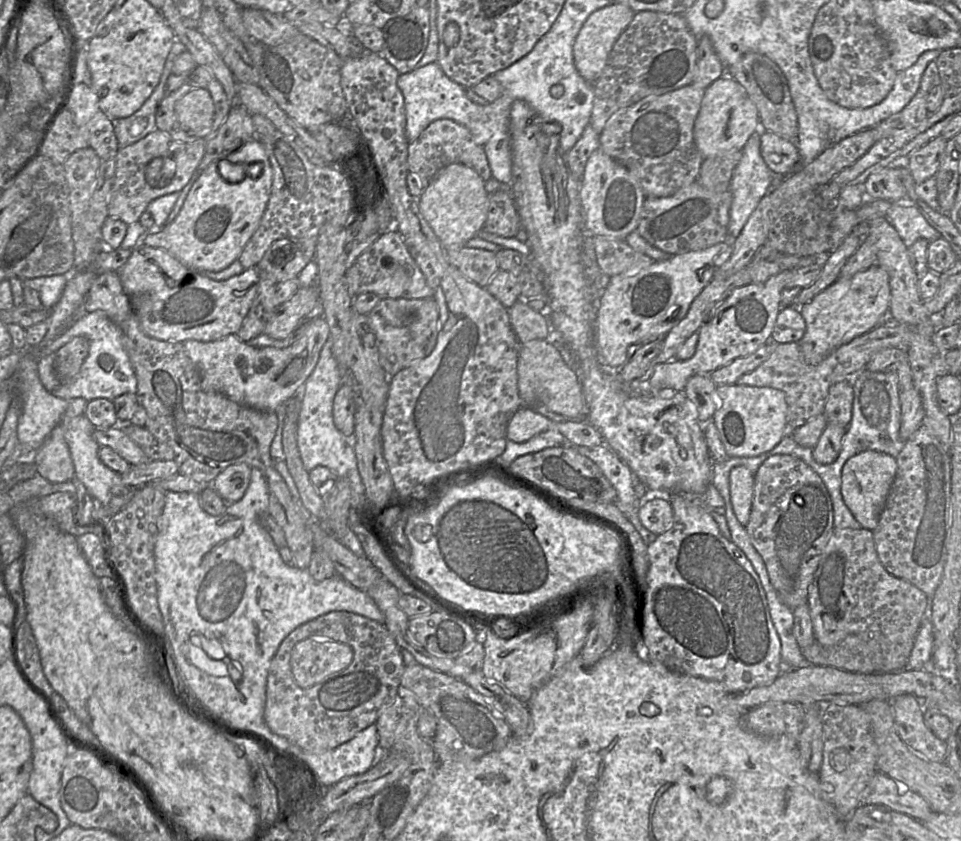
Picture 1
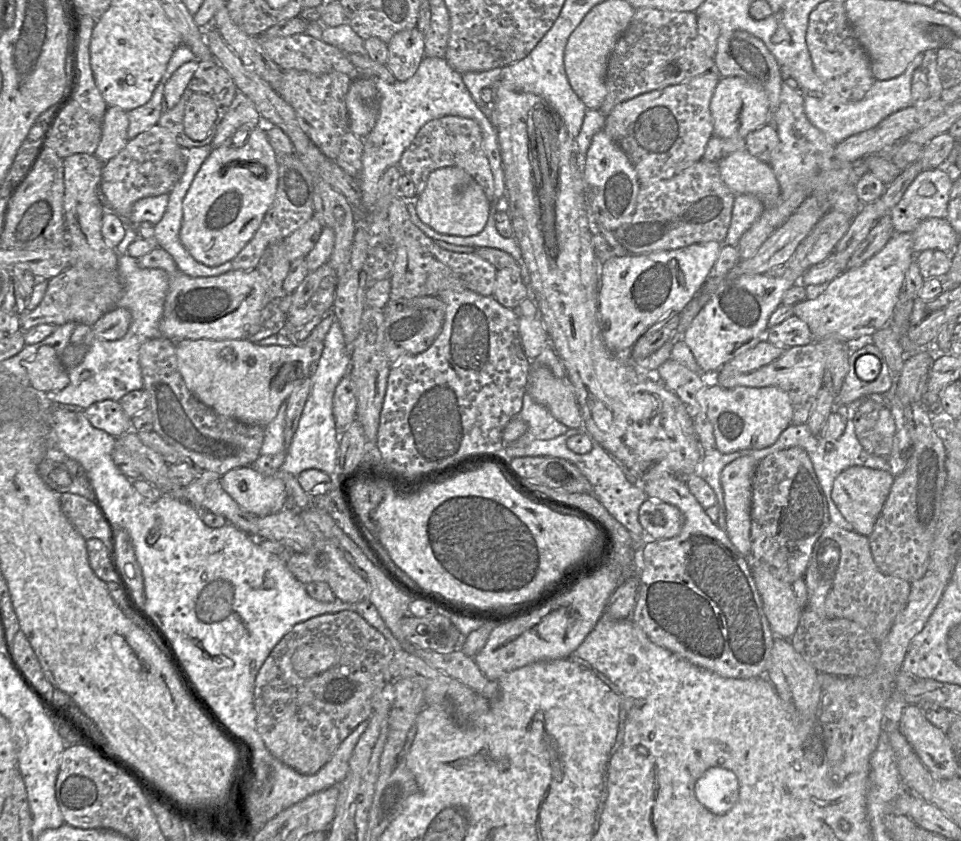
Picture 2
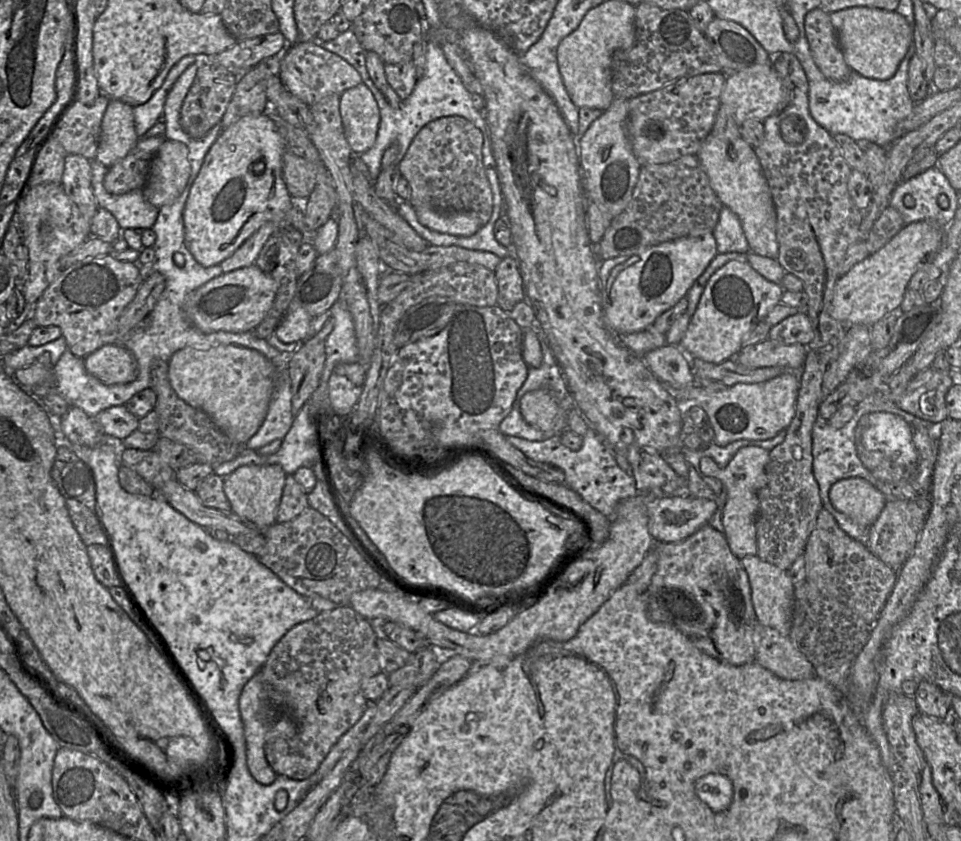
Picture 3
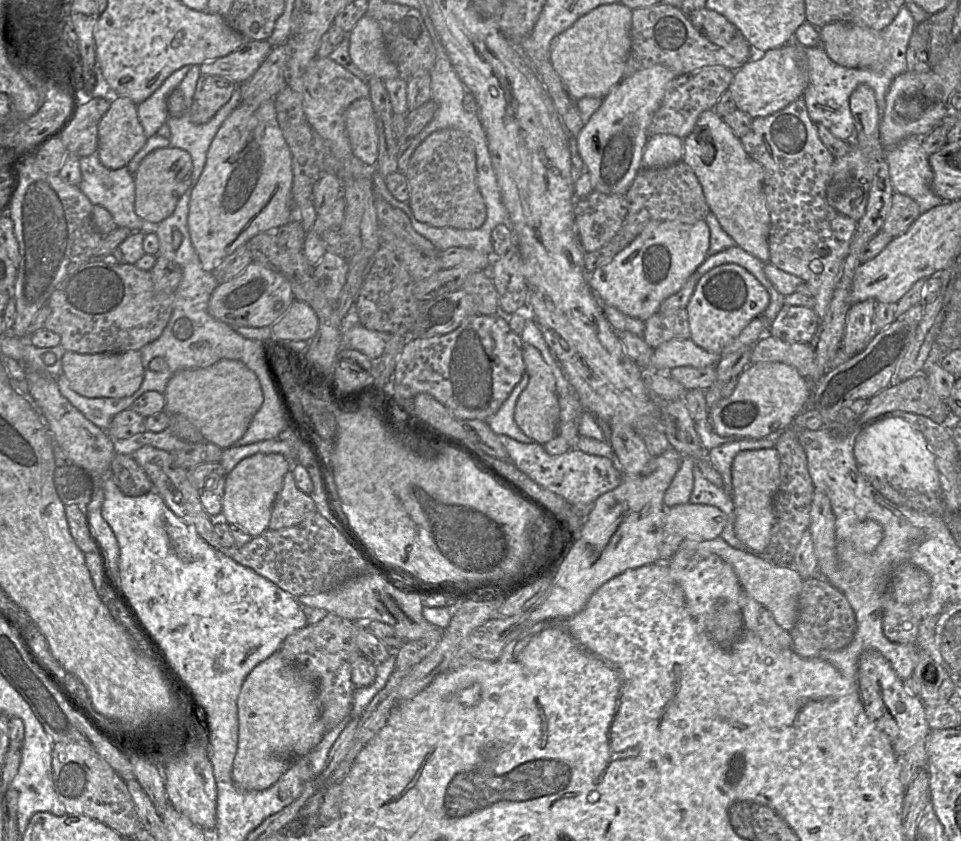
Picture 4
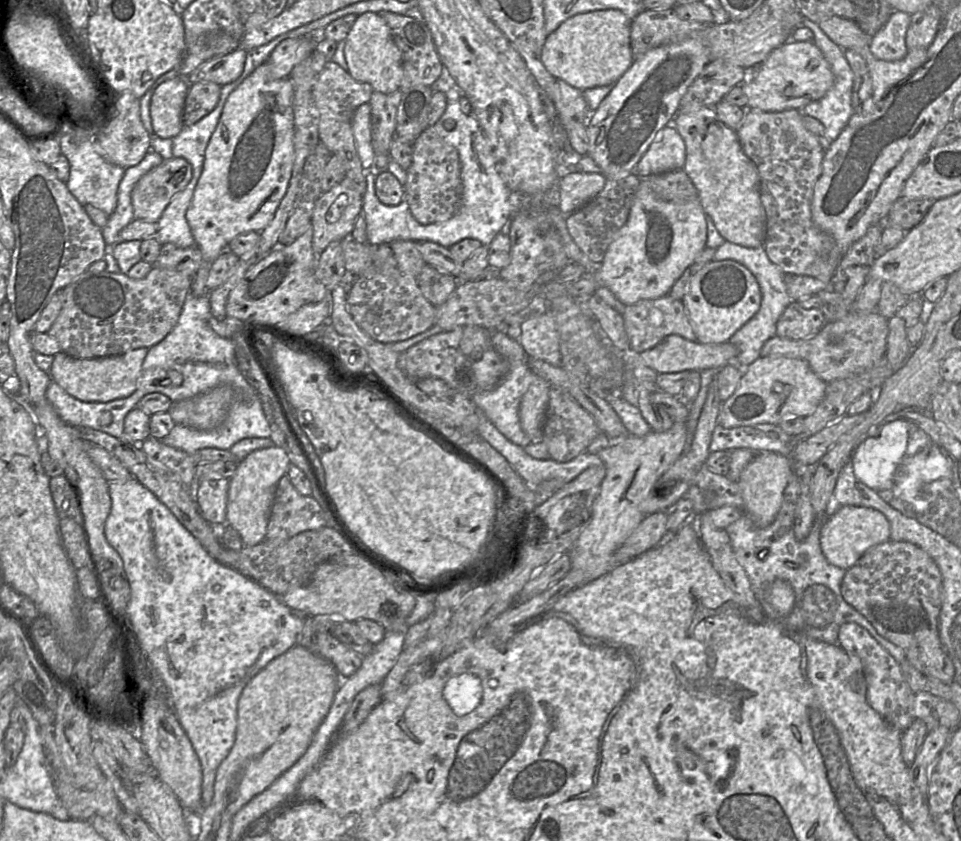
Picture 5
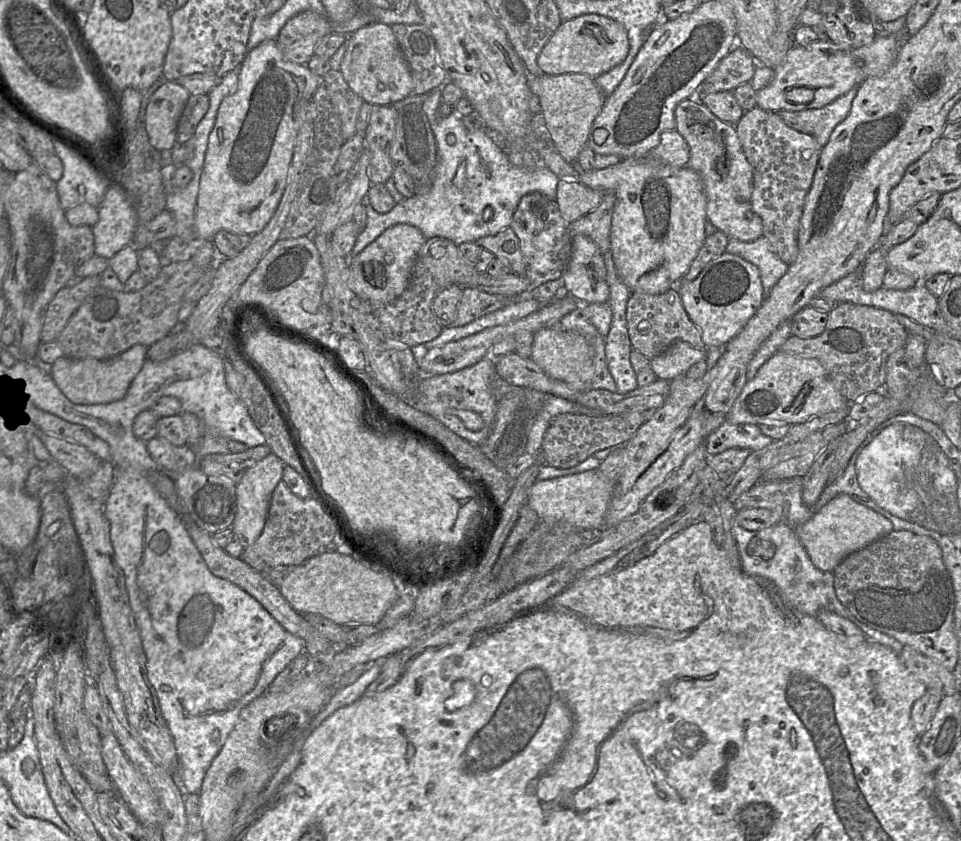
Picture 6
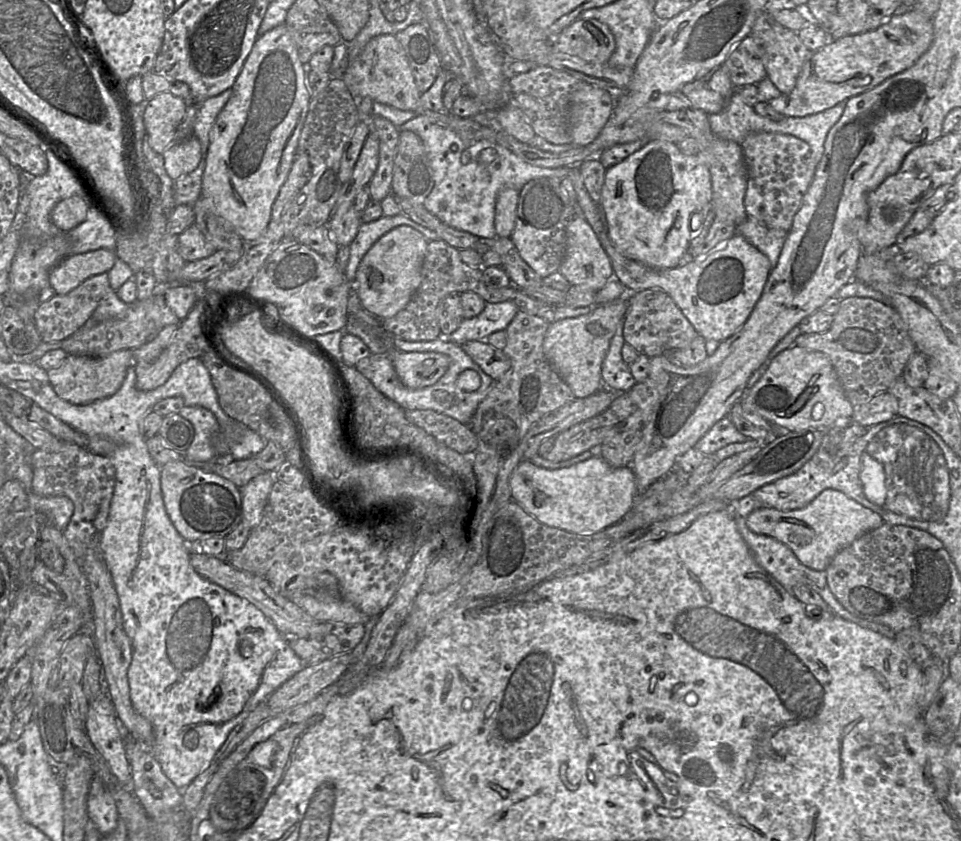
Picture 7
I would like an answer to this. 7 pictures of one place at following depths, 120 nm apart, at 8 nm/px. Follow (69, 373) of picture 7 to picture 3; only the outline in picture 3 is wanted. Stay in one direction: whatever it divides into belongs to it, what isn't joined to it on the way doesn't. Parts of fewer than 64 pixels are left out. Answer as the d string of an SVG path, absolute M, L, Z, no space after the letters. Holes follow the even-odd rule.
M104 345L83 360L87 372L105 385L133 382L139 373L135 356L122 346Z

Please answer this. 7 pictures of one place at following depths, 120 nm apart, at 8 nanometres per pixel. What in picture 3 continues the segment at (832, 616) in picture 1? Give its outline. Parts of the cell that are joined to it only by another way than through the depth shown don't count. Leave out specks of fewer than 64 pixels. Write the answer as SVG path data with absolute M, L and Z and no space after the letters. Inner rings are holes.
M822 508L804 550L806 578L822 593L848 606L873 626L891 595L898 571L885 565L868 546L848 536L833 516Z

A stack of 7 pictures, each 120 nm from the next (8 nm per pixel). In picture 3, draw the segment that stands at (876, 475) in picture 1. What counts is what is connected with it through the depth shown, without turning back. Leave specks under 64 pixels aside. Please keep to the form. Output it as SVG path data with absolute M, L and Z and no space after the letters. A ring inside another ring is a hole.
M860 477L845 478L834 483L829 498L838 511L868 528L872 527L887 503L880 490Z

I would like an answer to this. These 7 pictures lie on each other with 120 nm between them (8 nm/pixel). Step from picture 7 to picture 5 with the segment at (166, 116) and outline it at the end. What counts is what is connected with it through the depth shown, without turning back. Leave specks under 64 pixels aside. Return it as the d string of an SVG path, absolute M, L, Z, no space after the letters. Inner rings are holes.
M181 76L162 83L155 90L150 103L153 134L160 138L174 138L182 128L182 116L190 84Z

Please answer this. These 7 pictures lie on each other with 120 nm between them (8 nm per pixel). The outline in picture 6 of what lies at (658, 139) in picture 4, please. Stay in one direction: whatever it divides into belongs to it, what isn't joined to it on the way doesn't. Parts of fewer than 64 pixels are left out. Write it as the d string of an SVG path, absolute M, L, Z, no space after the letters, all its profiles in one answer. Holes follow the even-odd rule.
M676 130L665 131L658 146L649 154L675 167L688 166L690 160L689 145Z

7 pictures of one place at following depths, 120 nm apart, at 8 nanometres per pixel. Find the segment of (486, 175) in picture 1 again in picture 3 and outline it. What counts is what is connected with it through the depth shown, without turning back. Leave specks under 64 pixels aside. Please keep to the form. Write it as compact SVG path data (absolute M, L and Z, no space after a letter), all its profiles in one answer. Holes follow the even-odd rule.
M445 116L426 124L414 137L398 166L411 188L408 201L414 209L433 207L441 211L472 211L484 226L492 215L492 191L485 174L482 157L482 132L469 120L460 116Z

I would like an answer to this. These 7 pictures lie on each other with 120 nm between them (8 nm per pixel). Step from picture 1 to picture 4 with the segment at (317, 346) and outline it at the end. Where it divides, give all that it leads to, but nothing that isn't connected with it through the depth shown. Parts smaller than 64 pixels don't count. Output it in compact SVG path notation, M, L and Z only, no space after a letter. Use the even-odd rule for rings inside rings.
M222 359L201 368L176 372L167 383L165 412L184 415L203 435L205 441L227 449L247 431L263 403L256 374L239 360Z

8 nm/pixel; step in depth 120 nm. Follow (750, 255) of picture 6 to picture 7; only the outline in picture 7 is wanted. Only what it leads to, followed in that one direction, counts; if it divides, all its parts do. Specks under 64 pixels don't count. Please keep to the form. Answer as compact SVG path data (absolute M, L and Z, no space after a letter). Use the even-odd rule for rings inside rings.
M751 218L740 223L737 232L768 258L771 268L776 266L788 232L761 227Z

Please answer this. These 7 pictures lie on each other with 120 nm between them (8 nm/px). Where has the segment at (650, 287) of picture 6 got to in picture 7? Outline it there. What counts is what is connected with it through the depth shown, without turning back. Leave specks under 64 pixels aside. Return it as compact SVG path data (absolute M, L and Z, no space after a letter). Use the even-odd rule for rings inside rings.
M652 140L629 157L605 171L600 205L604 211L606 230L615 249L626 258L658 269L671 269L686 259L692 237L701 231L690 229L693 214L711 209L712 184L710 170L702 156L685 155L675 143Z

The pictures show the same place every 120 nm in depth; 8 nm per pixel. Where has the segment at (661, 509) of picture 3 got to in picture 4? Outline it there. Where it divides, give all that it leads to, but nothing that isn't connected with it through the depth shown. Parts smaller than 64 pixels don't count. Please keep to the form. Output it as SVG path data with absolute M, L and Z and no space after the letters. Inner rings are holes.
M680 504L667 508L664 513L664 529L670 533L677 533L683 539L709 540L720 536L727 516L719 508L706 504Z

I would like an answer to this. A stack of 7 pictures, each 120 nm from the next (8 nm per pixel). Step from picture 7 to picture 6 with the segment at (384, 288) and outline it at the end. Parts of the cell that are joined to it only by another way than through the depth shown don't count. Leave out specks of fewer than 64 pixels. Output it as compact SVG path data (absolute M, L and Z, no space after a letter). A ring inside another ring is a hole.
M397 224L385 230L359 254L348 259L348 284L361 299L389 303L407 287L417 255L425 243L423 233L410 224Z

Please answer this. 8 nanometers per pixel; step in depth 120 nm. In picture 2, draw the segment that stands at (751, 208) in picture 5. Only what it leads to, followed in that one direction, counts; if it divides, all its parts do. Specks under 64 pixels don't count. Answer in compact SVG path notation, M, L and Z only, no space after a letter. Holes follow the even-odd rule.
M746 149L729 154L717 166L722 180L735 195L755 195L765 207L777 203L780 187L772 168Z

